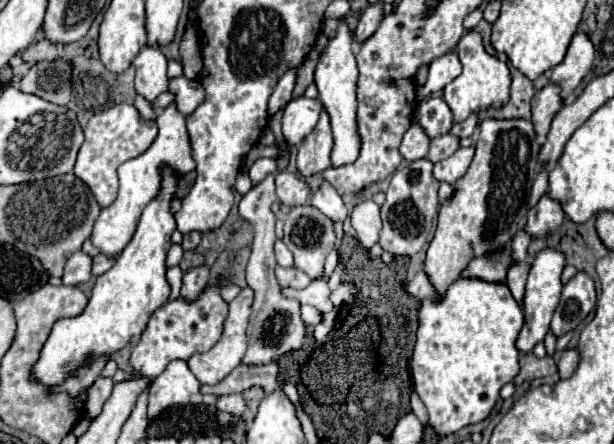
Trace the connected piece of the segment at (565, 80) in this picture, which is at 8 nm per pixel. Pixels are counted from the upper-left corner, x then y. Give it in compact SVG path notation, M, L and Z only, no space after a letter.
M578 30L568 46L566 58L552 70L552 82L562 86L562 98L568 98L568 94L580 84L580 80L588 74L594 60L594 46L586 32Z

